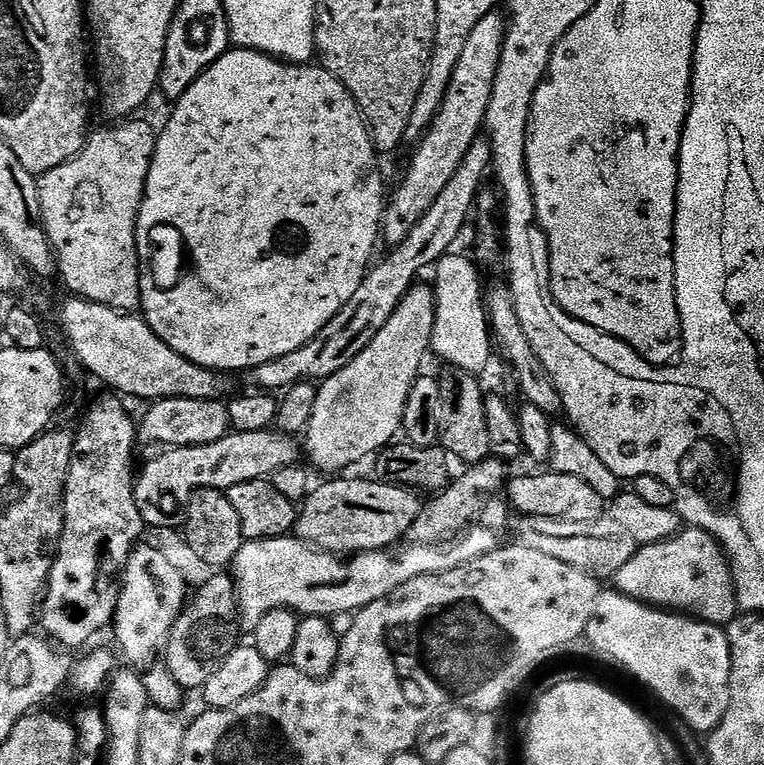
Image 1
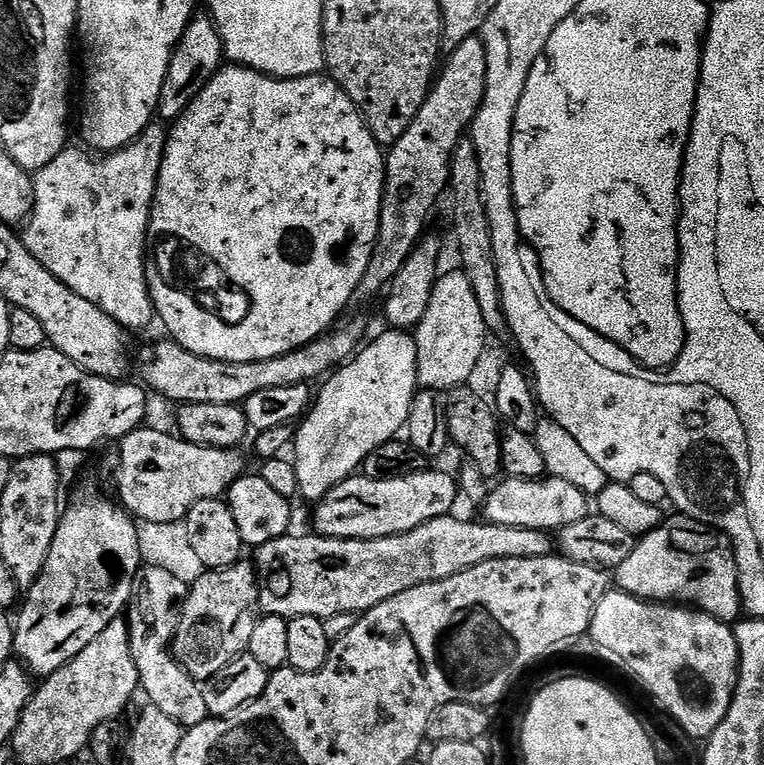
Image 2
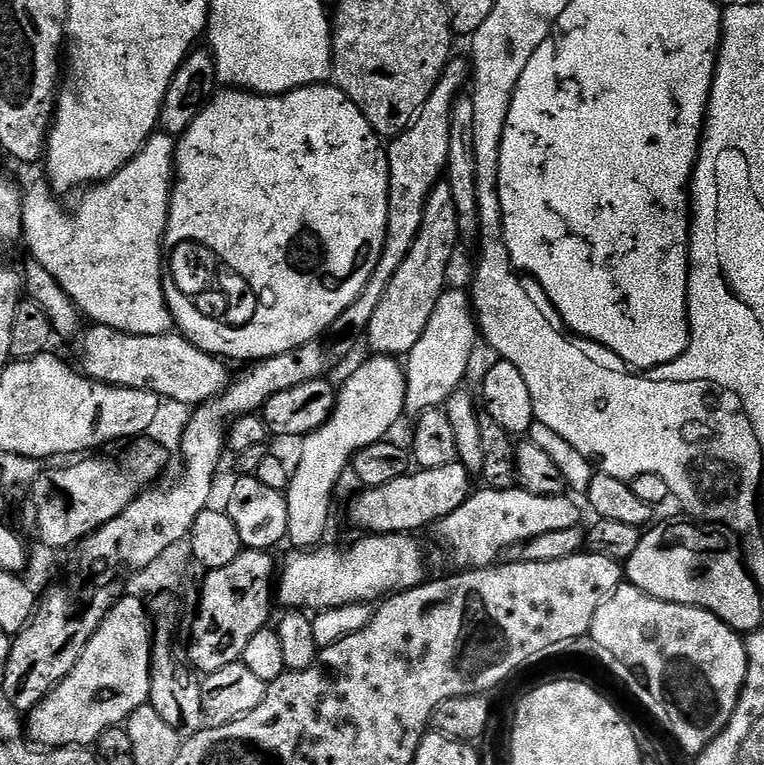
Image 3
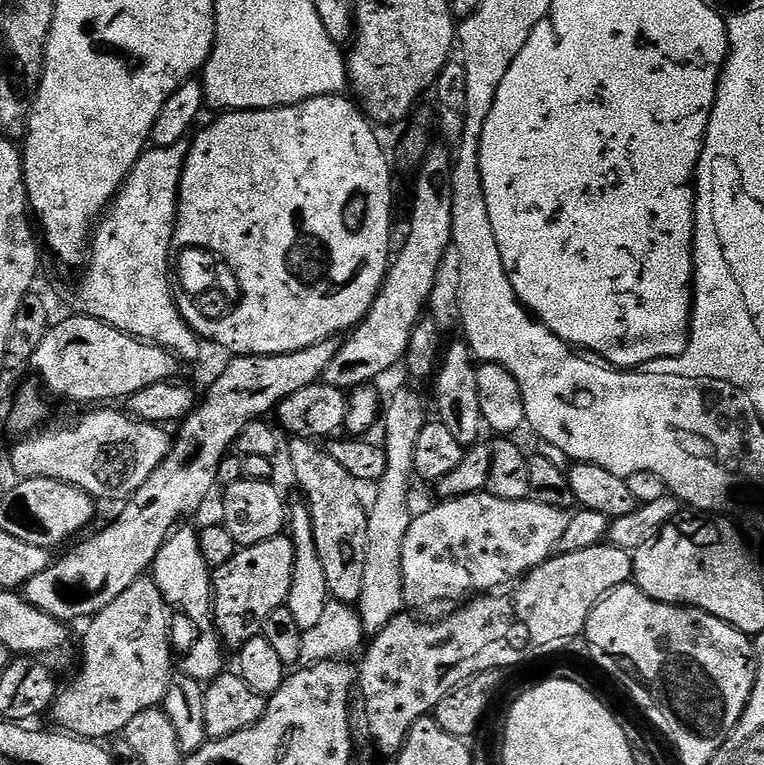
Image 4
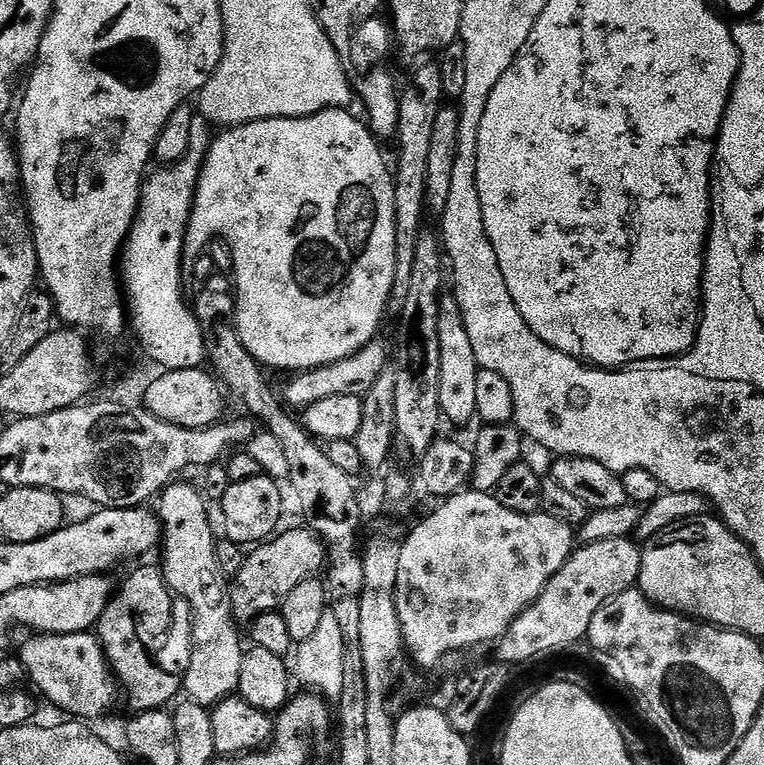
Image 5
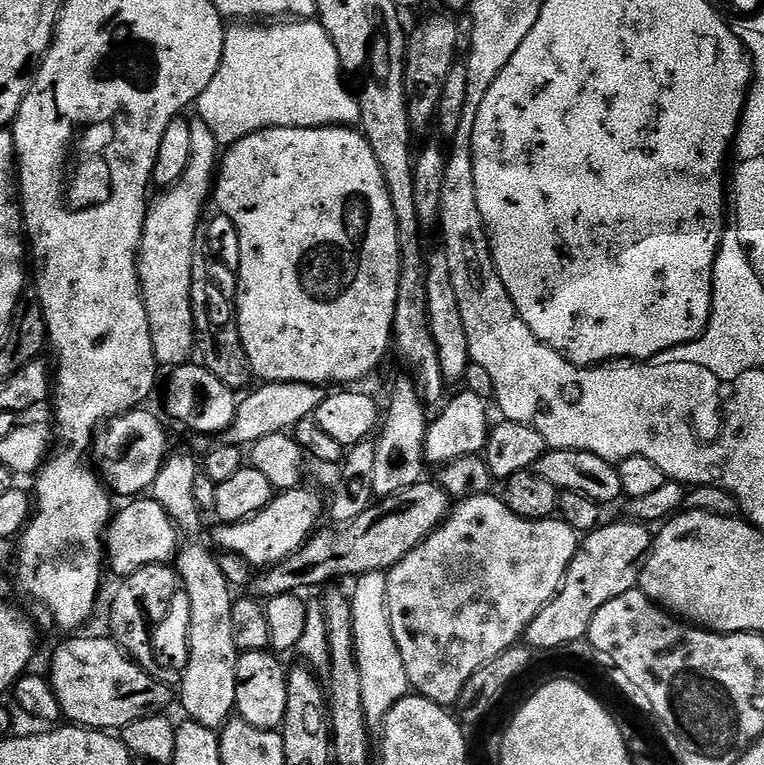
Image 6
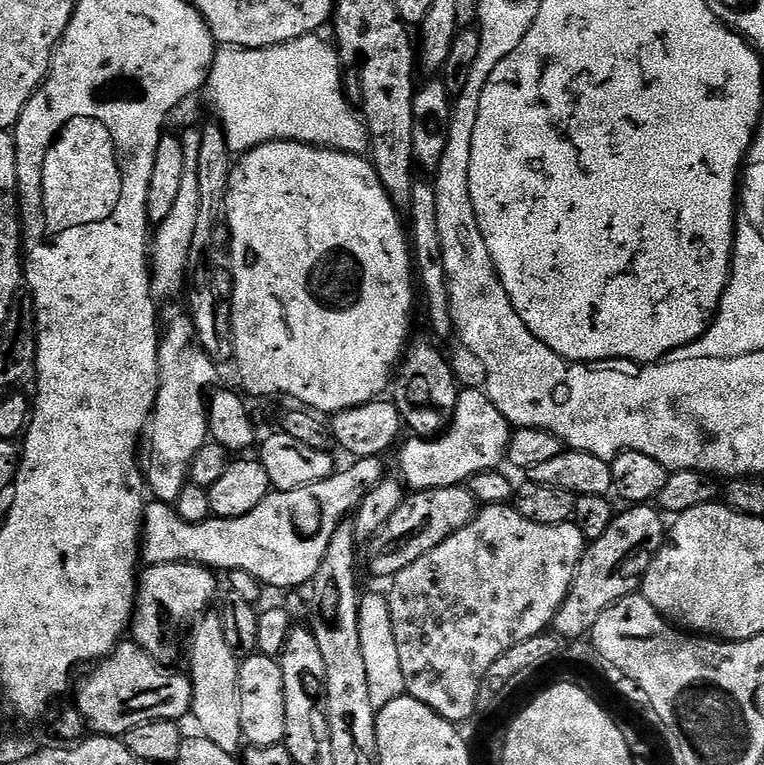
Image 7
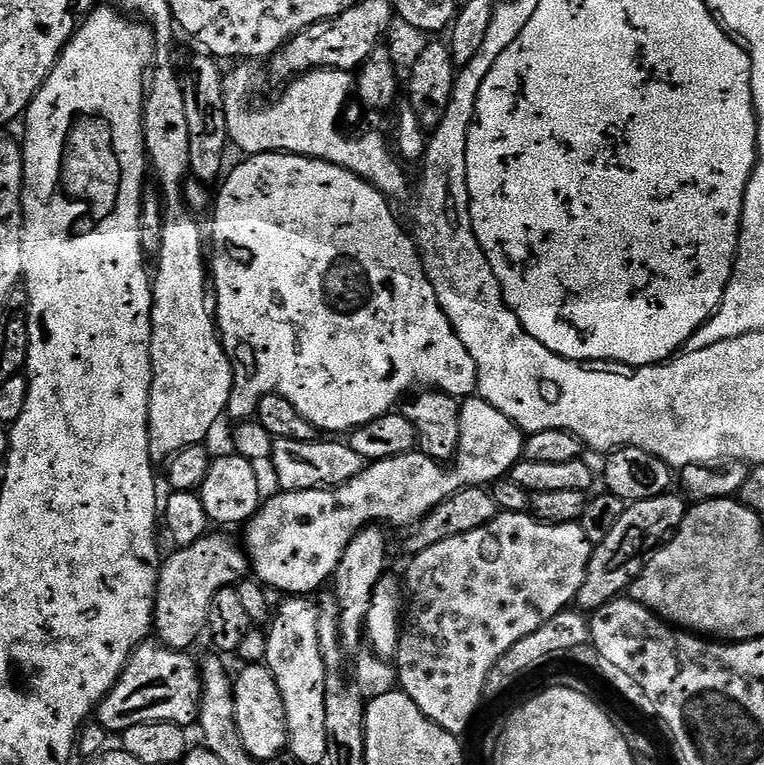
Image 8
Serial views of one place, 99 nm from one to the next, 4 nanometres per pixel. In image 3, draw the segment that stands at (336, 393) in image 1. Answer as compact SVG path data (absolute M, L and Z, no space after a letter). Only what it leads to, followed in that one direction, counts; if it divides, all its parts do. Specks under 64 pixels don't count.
M379 354L362 363L339 387L336 409L330 418L310 435L303 437L302 459L285 488L287 498L287 541L295 549L307 550L321 545L330 518L332 494L359 449L385 439L405 415L405 374L395 358Z

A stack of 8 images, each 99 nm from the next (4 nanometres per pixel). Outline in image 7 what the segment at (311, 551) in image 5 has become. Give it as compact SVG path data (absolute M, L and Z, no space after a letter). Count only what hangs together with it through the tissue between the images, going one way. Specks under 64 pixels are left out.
M464 484L434 490L422 490L405 495L402 506L390 514L390 522L372 537L368 548L368 568L376 576L397 576L406 566L418 562L422 554L430 554L434 546L442 546L450 534L458 534L476 517L478 505L474 494Z

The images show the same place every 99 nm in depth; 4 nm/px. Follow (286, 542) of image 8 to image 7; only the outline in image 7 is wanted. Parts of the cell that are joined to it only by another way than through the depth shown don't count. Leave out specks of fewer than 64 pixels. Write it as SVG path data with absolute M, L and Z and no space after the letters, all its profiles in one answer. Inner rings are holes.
M465 388L456 403L456 411L452 413L448 431L431 438L408 438L399 445L400 457L396 460L400 467L399 479L412 492L464 484L486 470L499 469L505 463L512 434L508 420L498 406L494 406L487 391ZM365 456L357 459L353 468L333 472L329 480L285 492L273 490L242 518L209 518L191 524L176 513L173 505L149 503L144 510L140 538L141 561L148 566L174 562L203 564L224 574L246 570L261 585L300 590L303 584L311 585L318 574L334 530L355 513L365 492L385 479L384 462L379 456Z

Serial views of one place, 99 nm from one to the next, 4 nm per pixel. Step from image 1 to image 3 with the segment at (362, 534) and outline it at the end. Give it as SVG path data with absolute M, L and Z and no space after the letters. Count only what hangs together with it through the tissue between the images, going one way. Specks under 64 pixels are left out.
M458 462L413 471L386 486L364 488L348 504L348 516L368 534L416 534L419 528L435 525L446 514L454 514L474 491L474 477Z

